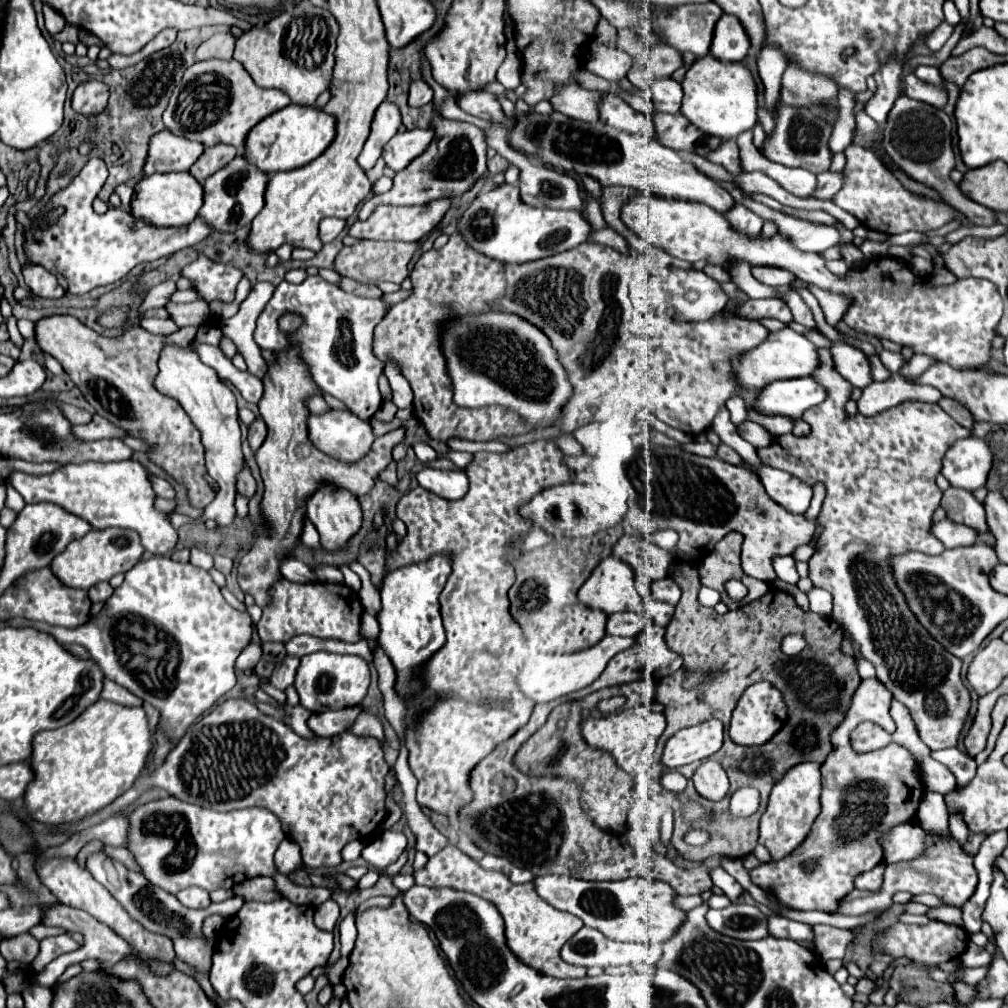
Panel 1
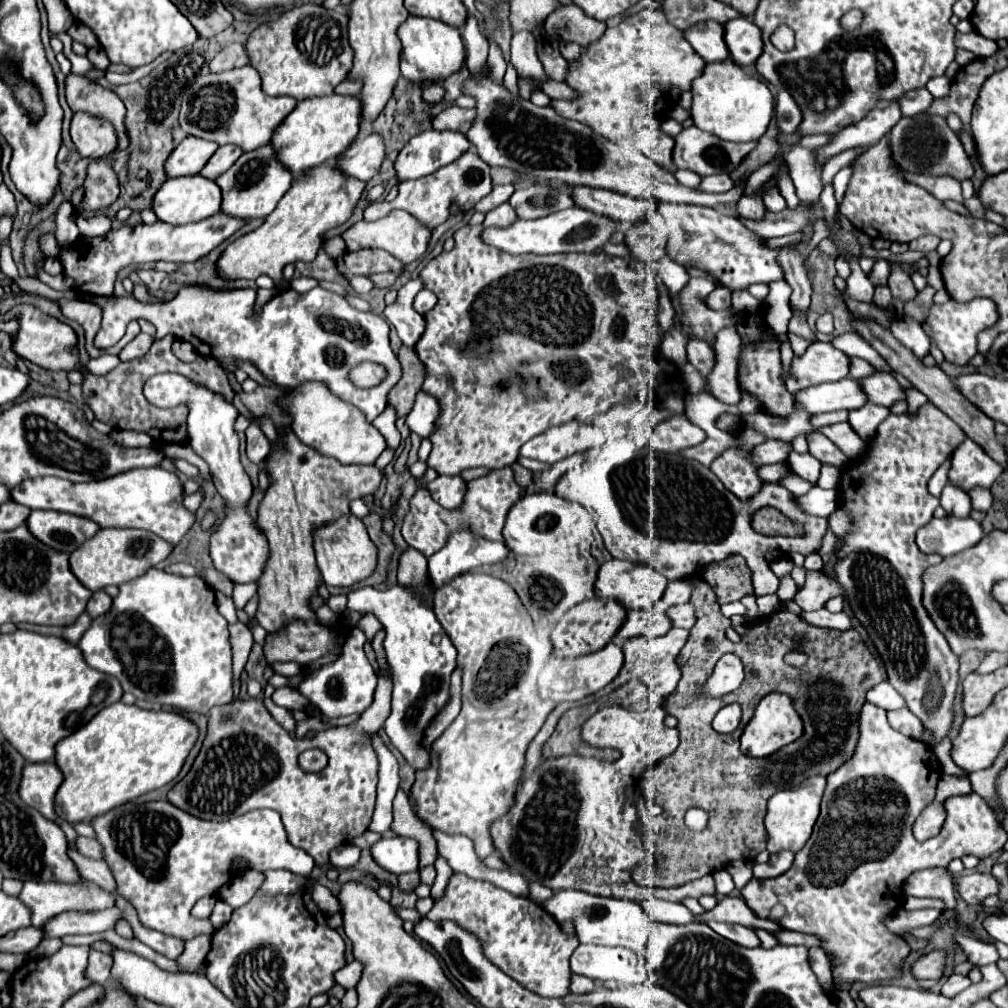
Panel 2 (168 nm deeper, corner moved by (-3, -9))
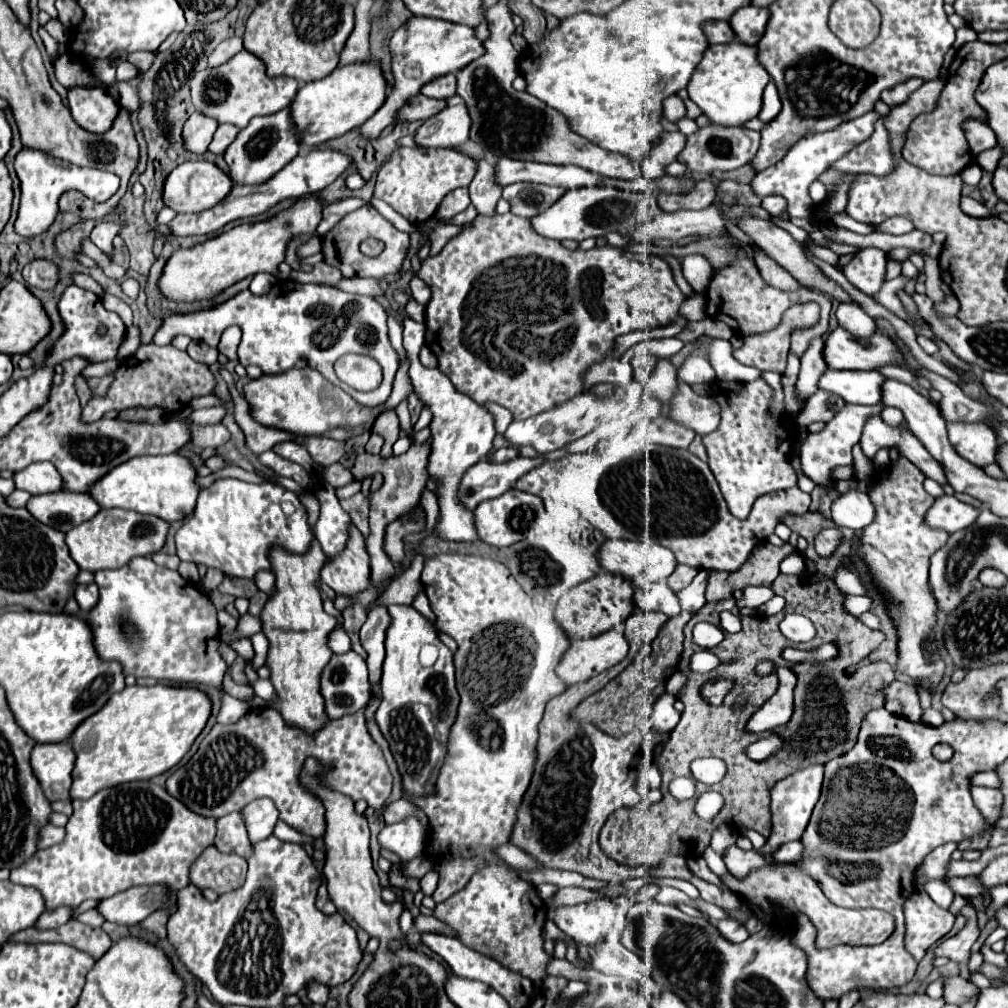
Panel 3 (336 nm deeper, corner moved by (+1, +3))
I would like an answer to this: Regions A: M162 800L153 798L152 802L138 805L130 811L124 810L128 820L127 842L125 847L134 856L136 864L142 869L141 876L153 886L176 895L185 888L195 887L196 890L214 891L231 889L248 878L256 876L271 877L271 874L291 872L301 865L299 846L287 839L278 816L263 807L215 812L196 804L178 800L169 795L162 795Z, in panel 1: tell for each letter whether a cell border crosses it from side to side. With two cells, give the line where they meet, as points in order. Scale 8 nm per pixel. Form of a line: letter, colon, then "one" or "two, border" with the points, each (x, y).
A: two, border (286, 839), (278, 845), (274, 853), (273, 862), (277, 870)

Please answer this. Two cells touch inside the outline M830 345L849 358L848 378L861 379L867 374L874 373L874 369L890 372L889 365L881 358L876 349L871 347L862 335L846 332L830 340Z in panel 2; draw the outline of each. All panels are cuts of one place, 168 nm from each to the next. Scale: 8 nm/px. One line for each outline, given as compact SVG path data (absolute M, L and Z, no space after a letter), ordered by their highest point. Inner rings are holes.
M846 332L834 339L830 340L830 345L838 349L847 356L856 356L865 359L874 369L881 369L885 372L890 372L889 365L881 358L876 349L871 347L870 343L866 341L862 335L858 333Z
M848 356L849 358L849 373L848 378L861 379L867 374L874 373L874 367L865 361L865 359L856 356Z

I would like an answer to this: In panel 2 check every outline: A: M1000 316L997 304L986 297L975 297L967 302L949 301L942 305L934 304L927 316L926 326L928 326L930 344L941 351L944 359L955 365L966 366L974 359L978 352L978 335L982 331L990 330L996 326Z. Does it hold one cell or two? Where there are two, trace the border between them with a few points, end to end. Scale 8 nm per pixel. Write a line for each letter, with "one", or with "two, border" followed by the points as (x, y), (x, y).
A: one

